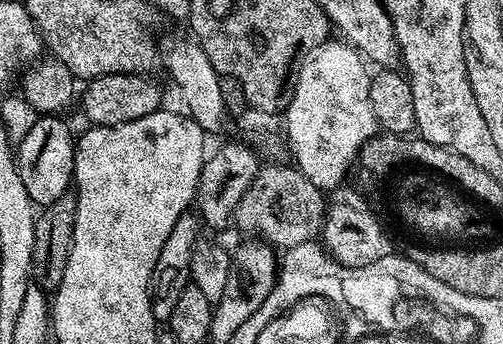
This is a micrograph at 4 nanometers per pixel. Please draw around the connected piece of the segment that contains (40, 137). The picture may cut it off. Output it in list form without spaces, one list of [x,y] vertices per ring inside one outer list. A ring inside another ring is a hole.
[[[58,115],[39,116],[32,131],[28,131],[28,135],[24,135],[24,139],[16,145],[20,183],[24,183],[24,191],[28,191],[31,201],[38,207],[56,203],[60,195],[72,189],[76,133],[70,130],[68,122],[60,118]]]

